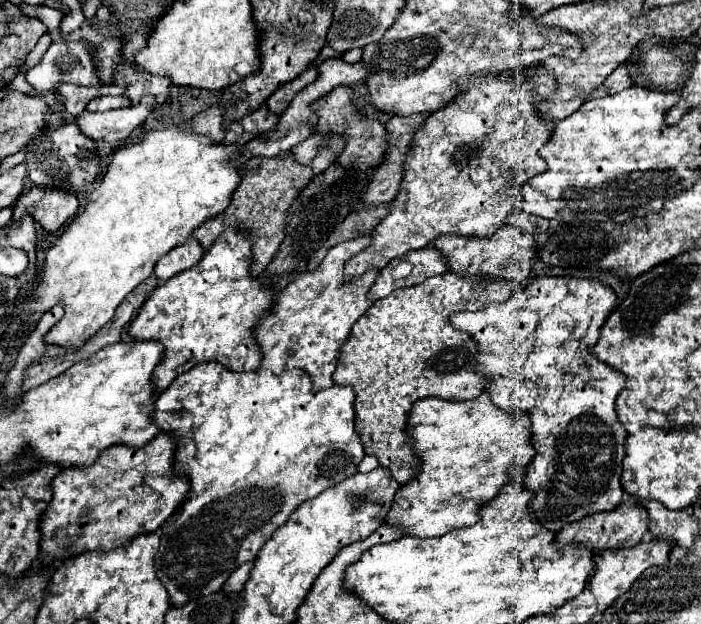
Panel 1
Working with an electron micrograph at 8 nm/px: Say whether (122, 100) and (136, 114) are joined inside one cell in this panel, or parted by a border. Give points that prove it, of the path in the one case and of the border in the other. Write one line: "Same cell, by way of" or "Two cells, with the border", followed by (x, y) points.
Two cells, with the border (87, 110), (91, 112), (104, 112), (112, 109), (121, 109), (124, 107), (129, 107), (131, 104)

